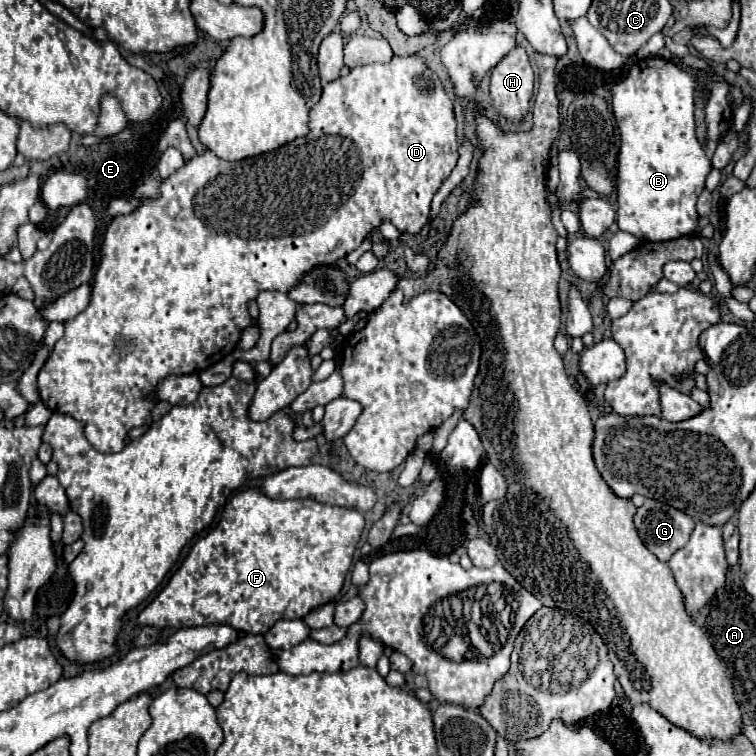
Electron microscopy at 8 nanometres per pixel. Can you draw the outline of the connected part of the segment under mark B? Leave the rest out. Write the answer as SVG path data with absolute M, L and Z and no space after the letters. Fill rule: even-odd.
M662 57L632 65L628 75L610 87L610 107L620 129L618 213L622 231L646 241L670 241L696 231L696 201L712 169L710 161L716 145L732 125L732 109L726 101L728 87L722 77L704 75L696 79L674 65L674 61ZM698 83L708 83L710 87L706 147L698 143L694 133L694 89Z

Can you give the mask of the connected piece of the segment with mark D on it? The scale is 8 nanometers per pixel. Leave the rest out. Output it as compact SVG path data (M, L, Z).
M398 57L386 65L366 64L364 67L354 67L346 77L340 77L328 85L324 85L322 99L310 111L310 133L306 137L294 139L284 147L250 157L244 161L222 161L212 151L204 151L204 155L194 157L192 161L184 163L174 175L170 175L160 185L160 199L144 199L140 207L130 215L114 217L108 225L102 241L102 259L94 275L92 283L92 297L90 305L76 315L74 319L66 321L66 333L62 339L56 341L48 361L42 365L38 373L38 393L42 403L50 411L66 413L84 423L84 435L96 451L102 453L116 453L122 451L126 445L128 431L132 427L142 427L152 423L150 411L158 403L158 399L150 399L150 391L166 379L166 375L186 375L186 373L200 373L210 365L222 361L228 353L232 353L240 341L242 331L252 323L248 313L248 303L258 297L260 291L290 291L300 277L316 265L336 263L340 257L352 253L380 223L382 219L390 219L398 231L416 235L426 223L430 213L432 195L438 191L442 181L452 173L458 159L458 137L456 137L456 119L454 107L450 97L440 85L440 79L428 69L422 57Z

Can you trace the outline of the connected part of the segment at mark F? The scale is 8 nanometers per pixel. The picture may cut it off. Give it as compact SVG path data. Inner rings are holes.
M248 487L244 491L238 491L236 495L232 495L232 499L226 503L226 509L222 513L220 523L202 539L198 539L186 561L180 565L180 569L172 575L172 579L168 581L168 585L158 593L158 597L140 613L138 623L142 625L152 625L152 627L174 627L174 629L184 629L184 627L200 627L200 625L218 625L218 623L226 623L230 627L234 627L236 631L242 633L260 633L264 635L278 619L302 619L304 615L308 615L312 609L326 605L330 601L334 601L344 585L346 573L352 565L352 555L356 549L356 543L360 539L360 533L364 529L364 517L360 515L360 511L350 509L350 507L330 507L324 503L318 503L316 499L270 499L266 497L258 487Z

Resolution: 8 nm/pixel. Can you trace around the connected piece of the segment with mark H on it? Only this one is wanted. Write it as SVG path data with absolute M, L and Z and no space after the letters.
M514 45L514 49L498 61L498 65L492 69L490 79L490 99L494 109L504 115L512 123L522 123L522 119L528 115L530 99L534 93L534 71L530 65L530 57L522 45Z

